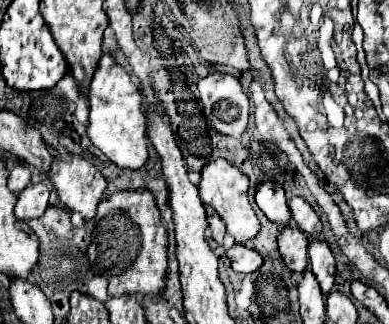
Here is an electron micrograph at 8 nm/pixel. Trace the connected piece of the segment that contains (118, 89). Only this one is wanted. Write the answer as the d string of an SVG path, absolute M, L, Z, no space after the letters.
M103 55L99 67L89 83L89 127L87 135L91 143L101 149L111 163L123 169L141 169L147 159L147 113L143 107L143 95L139 93L133 77L111 57Z

